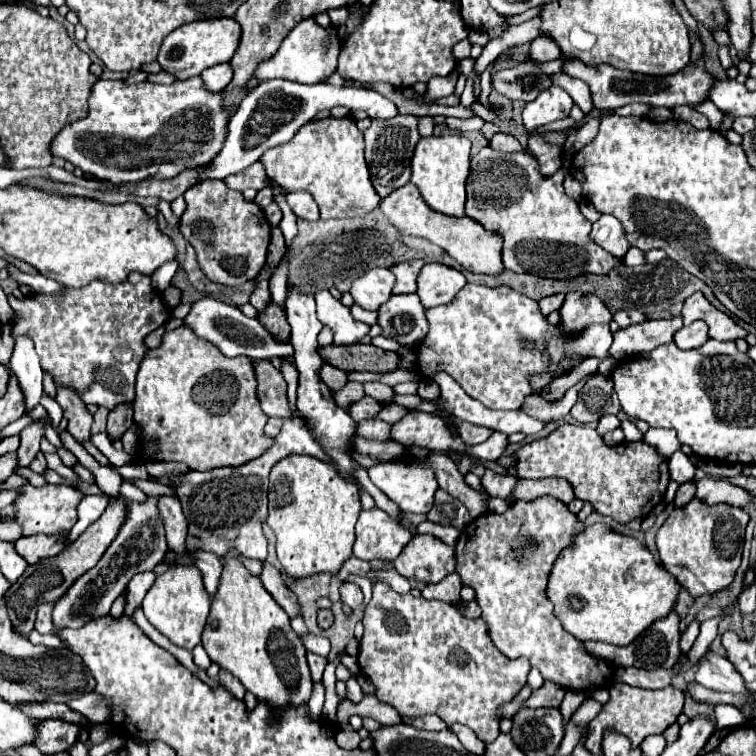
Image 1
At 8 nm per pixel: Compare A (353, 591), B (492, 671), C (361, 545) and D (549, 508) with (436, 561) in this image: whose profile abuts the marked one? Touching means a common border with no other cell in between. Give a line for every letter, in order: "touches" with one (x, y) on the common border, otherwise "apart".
A: apart
B: touches (400, 574)
C: touches (402, 549)
D: touches (454, 558)

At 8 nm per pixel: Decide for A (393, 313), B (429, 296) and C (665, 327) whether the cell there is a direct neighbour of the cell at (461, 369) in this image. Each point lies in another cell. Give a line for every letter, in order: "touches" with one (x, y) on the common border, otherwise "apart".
A: touches (427, 328)
B: touches (449, 301)
C: touches (610, 348)

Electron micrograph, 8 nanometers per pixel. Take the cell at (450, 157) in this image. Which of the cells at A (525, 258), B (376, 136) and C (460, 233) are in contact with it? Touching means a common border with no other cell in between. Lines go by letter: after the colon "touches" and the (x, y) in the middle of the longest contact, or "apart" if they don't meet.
A: touches (465, 186)
B: touches (411, 157)
C: touches (429, 205)

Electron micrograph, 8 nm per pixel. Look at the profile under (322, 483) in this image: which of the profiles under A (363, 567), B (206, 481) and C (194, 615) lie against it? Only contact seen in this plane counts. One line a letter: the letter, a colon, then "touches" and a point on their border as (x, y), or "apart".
A: touches (341, 565)
B: touches (278, 461)
C: apart

